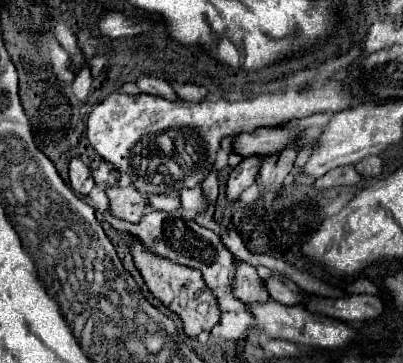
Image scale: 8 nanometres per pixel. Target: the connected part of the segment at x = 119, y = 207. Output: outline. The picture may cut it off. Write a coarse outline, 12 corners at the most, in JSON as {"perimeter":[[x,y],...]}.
{"perimeter":[[134,186],[106,194],[114,216],[138,222],[148,206]]}

